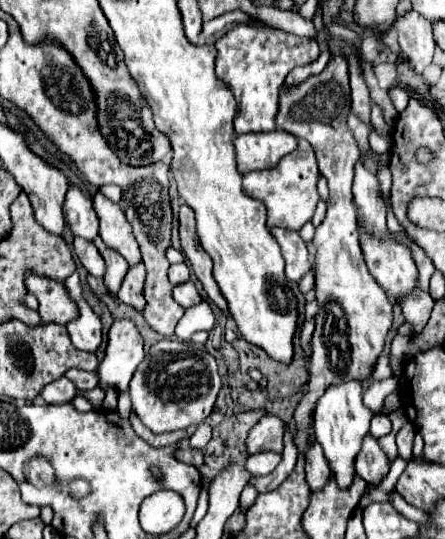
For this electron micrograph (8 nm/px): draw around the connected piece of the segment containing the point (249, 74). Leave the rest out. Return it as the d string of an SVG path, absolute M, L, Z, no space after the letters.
M257 17L229 29L217 43L217 75L231 87L237 97L239 111L235 117L235 133L273 131L279 109L279 89L285 75L299 65L309 65L319 57L319 45L313 39L297 37L281 31Z

